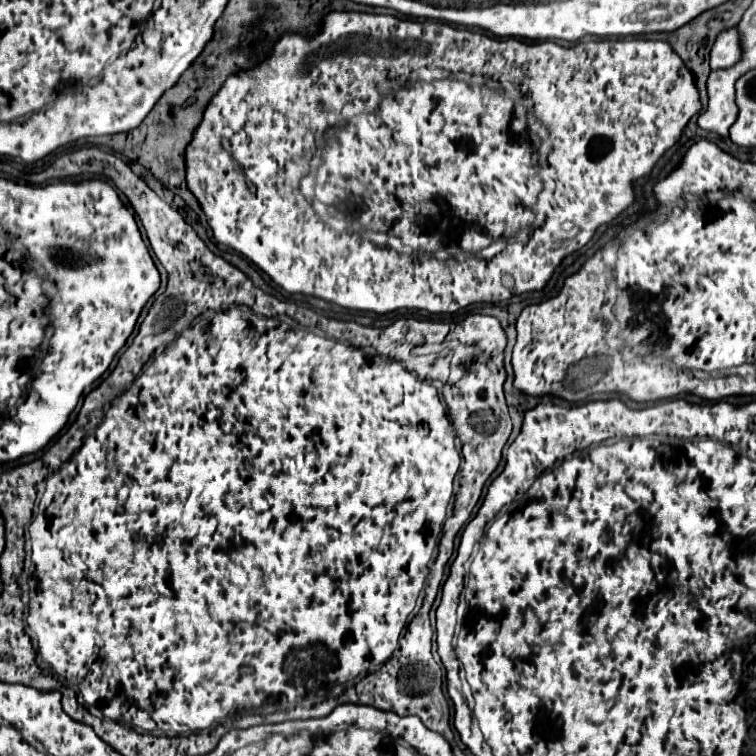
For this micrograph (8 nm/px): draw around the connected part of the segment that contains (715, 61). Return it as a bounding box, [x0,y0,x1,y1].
[711,28,741,70]

